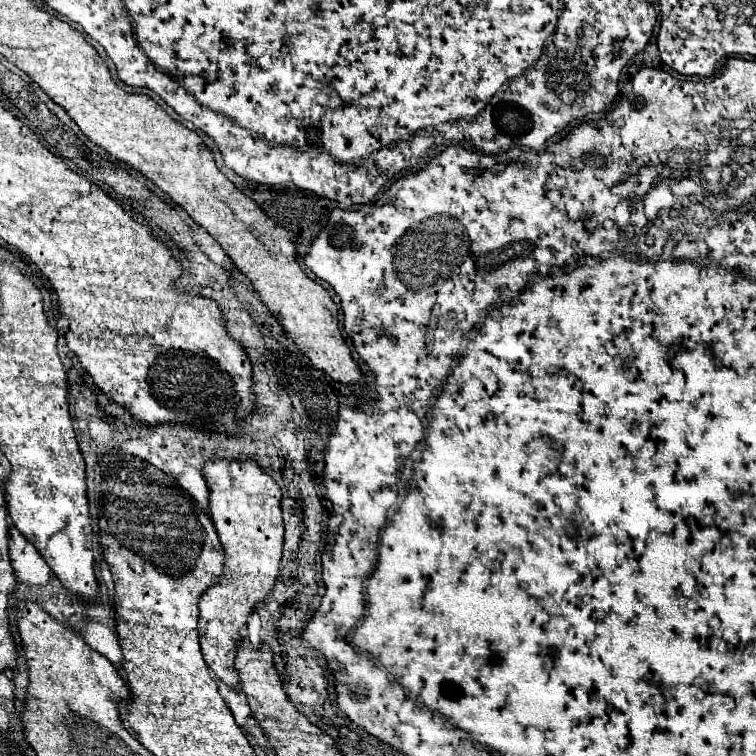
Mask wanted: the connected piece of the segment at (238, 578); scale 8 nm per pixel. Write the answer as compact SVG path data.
M212 458L204 462L202 476L210 494L210 516L224 546L222 578L210 586L198 600L200 648L208 668L224 684L238 688L238 672L234 668L236 644L246 634L248 614L262 602L276 582L284 524L280 510L280 486L254 460Z

